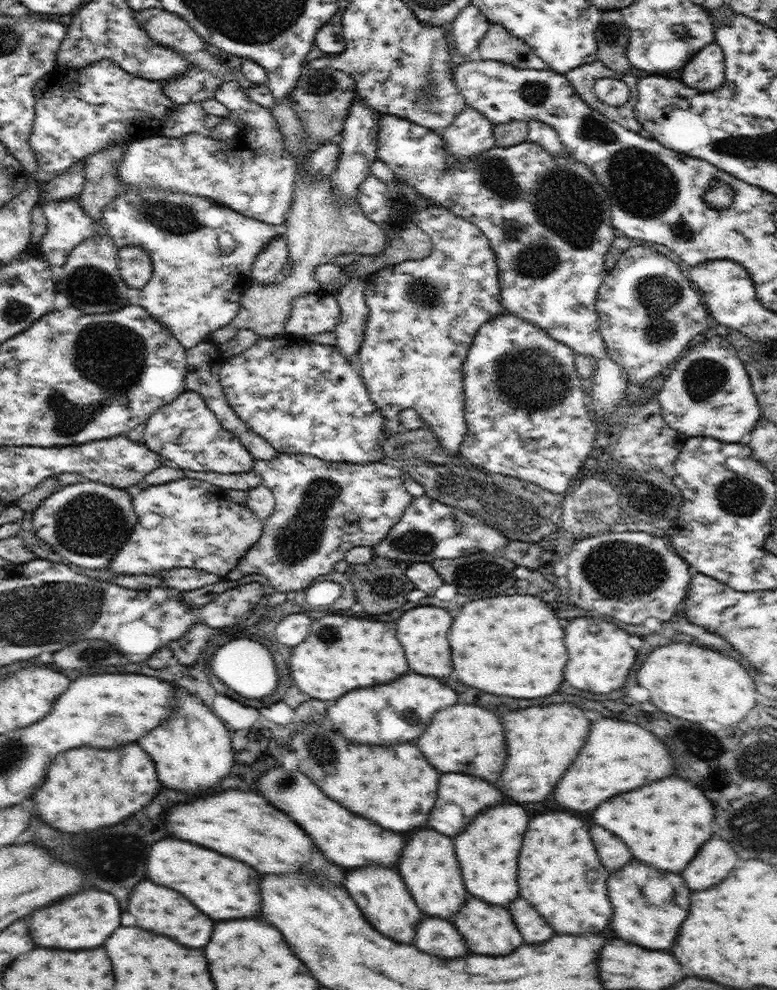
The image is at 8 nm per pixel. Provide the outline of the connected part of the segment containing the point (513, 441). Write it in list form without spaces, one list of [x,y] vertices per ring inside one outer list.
[[[502,312],[480,326],[473,338],[467,358],[464,360],[464,416],[467,424],[467,433],[460,445],[459,453],[470,462],[480,465],[482,469],[533,482],[538,486],[544,487],[544,490],[549,490],[557,494],[559,497],[564,496],[570,489],[570,480],[578,476],[581,466],[583,466],[584,461],[590,456],[590,452],[592,452],[592,447],[594,446],[594,439],[597,435],[596,423],[594,423],[592,415],[590,416],[588,409],[586,409],[590,399],[587,390],[590,389],[590,386],[588,386],[587,380],[584,380],[578,374],[576,366],[574,366],[575,355],[572,348],[554,340],[554,338],[550,337],[539,326],[533,325],[516,315]]]

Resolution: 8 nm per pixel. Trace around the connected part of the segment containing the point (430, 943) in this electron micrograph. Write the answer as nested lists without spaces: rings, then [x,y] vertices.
[[[424,916],[416,930],[414,944],[422,952],[442,958],[460,958],[468,952],[462,934],[448,920],[442,918]]]

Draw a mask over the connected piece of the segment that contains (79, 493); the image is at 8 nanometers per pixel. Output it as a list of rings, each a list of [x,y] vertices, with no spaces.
[[[96,481],[65,485],[28,514],[37,536],[60,554],[66,564],[76,568],[107,568],[126,544],[137,524],[134,500],[124,489]]]

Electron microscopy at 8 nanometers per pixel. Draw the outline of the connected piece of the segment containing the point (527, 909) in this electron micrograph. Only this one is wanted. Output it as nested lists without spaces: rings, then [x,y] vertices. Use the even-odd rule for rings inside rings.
[[[516,898],[516,902],[512,902],[512,906],[508,908],[526,944],[544,942],[554,936],[554,930],[544,922],[544,918],[524,898]]]

